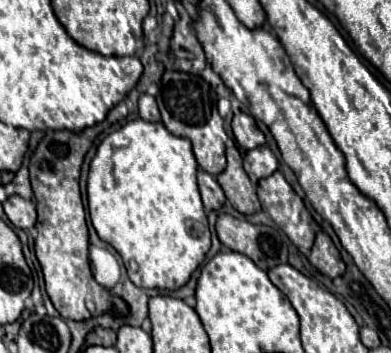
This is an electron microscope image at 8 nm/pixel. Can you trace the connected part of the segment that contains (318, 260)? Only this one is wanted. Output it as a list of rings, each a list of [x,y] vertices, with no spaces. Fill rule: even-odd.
[[[325,232],[317,234],[317,240],[313,244],[313,252],[309,256],[309,262],[325,276],[337,278],[345,272],[345,262],[339,256],[339,250],[331,242],[331,238]]]

